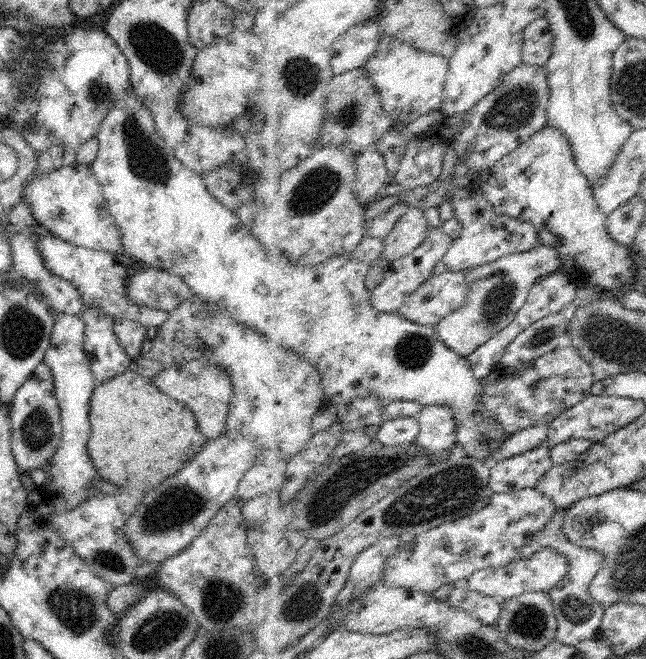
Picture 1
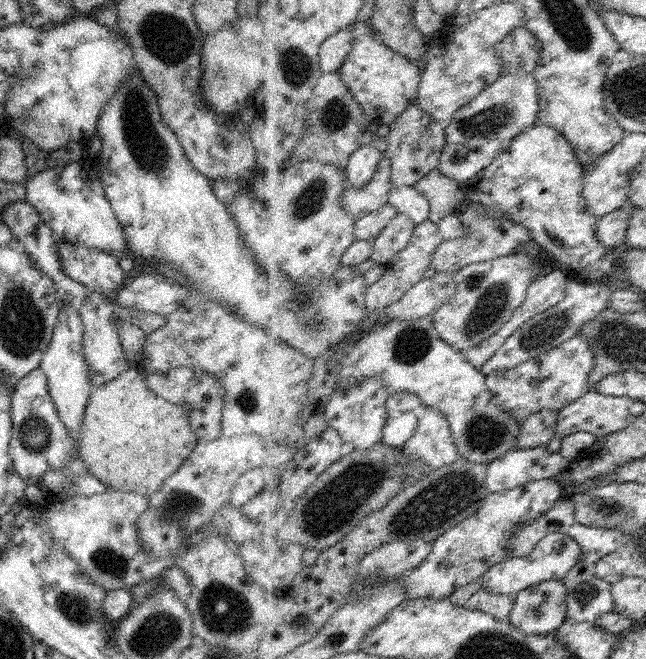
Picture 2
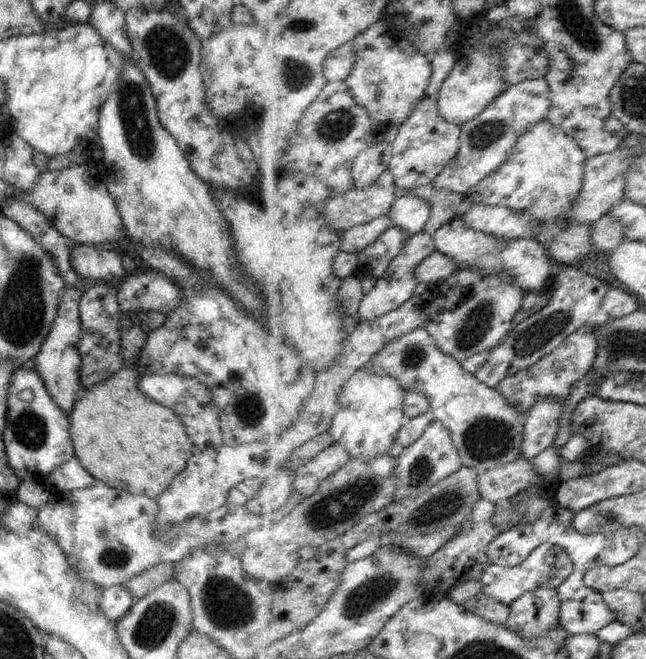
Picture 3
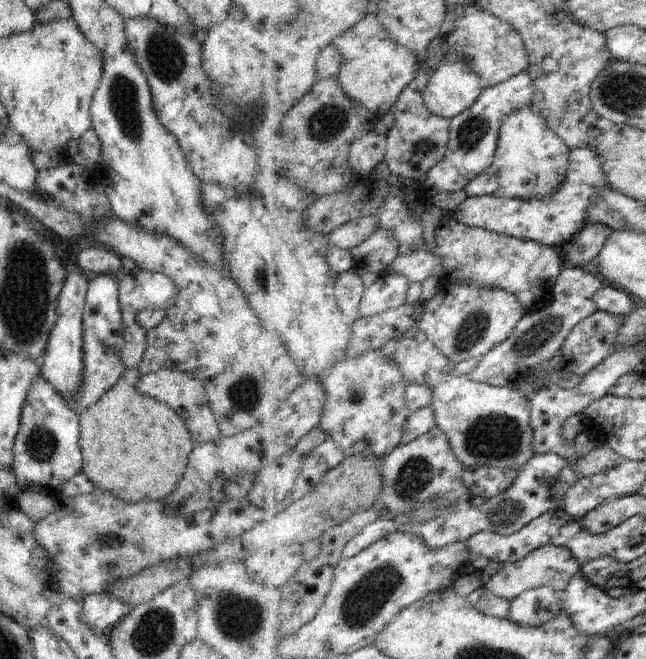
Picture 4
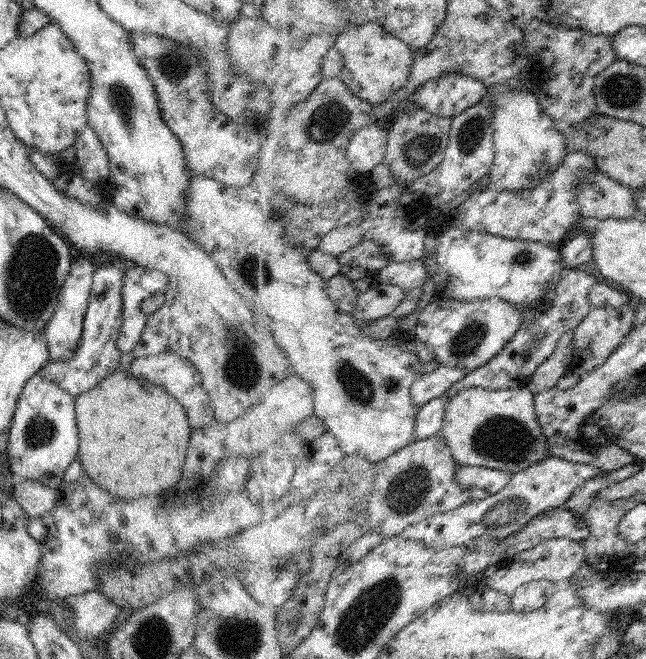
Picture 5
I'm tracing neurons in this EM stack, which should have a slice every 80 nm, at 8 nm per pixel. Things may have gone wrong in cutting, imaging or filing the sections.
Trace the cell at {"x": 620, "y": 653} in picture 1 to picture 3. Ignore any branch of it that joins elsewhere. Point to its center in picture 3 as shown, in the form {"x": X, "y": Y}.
{"x": 628, "y": 605}

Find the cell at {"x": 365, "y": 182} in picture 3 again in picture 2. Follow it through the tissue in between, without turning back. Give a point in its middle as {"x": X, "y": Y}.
{"x": 362, "y": 169}

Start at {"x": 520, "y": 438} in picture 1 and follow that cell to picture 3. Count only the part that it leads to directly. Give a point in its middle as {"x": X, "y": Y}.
{"x": 539, "y": 434}

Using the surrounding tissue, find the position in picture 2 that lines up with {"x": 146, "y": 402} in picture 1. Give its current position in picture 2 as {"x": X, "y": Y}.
{"x": 143, "y": 402}

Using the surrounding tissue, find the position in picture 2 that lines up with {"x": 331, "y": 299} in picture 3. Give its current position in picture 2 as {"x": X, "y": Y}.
{"x": 334, "y": 291}

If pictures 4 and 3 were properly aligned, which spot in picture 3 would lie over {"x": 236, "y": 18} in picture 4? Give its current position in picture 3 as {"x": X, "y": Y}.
{"x": 237, "y": 19}

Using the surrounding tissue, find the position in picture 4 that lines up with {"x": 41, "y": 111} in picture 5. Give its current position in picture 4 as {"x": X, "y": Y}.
{"x": 47, "y": 104}

